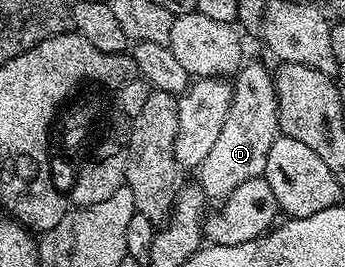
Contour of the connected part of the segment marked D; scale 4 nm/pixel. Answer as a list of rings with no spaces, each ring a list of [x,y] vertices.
[[[244,62],[233,79],[229,117],[225,117],[217,142],[197,168],[197,182],[204,196],[208,200],[222,201],[237,189],[237,185],[241,185],[241,181],[260,178],[269,157],[269,145],[273,145],[280,134],[279,94],[272,68]]]

